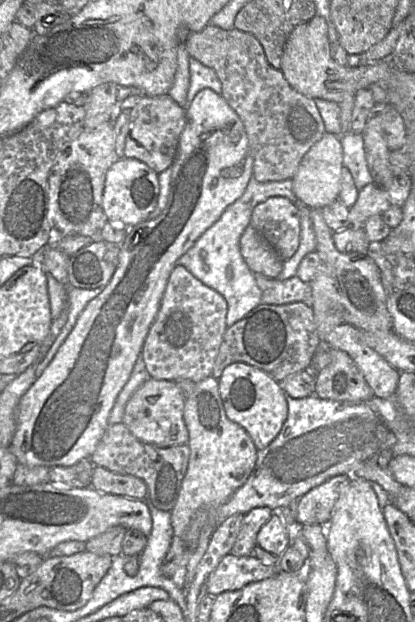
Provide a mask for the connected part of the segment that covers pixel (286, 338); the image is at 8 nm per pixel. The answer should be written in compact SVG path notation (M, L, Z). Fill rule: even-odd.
M303 302L284 305L261 303L226 329L212 376L218 380L227 366L241 362L262 370L277 382L282 382L289 375L308 369L319 346L320 338L311 306Z

